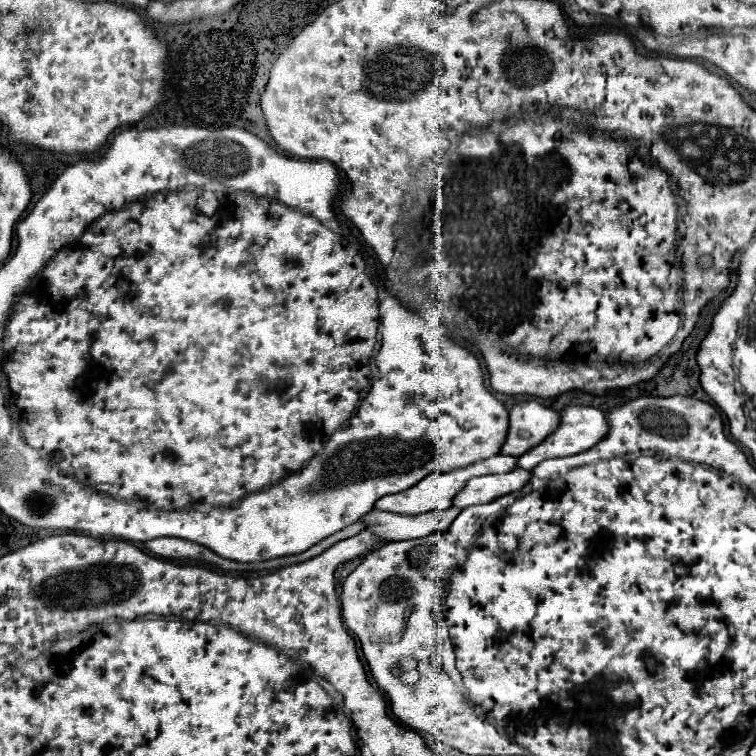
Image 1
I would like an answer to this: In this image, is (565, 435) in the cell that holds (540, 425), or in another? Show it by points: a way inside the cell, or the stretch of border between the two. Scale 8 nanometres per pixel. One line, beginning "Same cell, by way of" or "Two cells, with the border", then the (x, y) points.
Two cells, with the border (518, 457), (528, 453), (528, 450), (539, 446), (552, 432), (556, 431), (556, 428), (561, 424), (561, 413)

